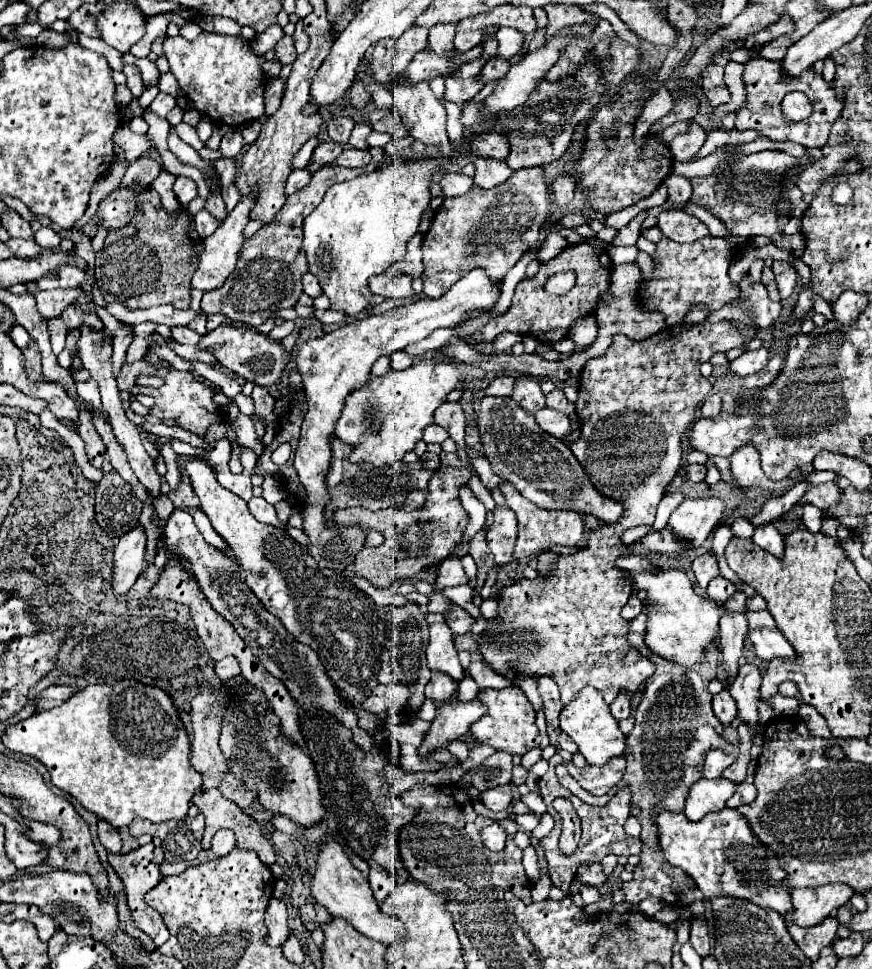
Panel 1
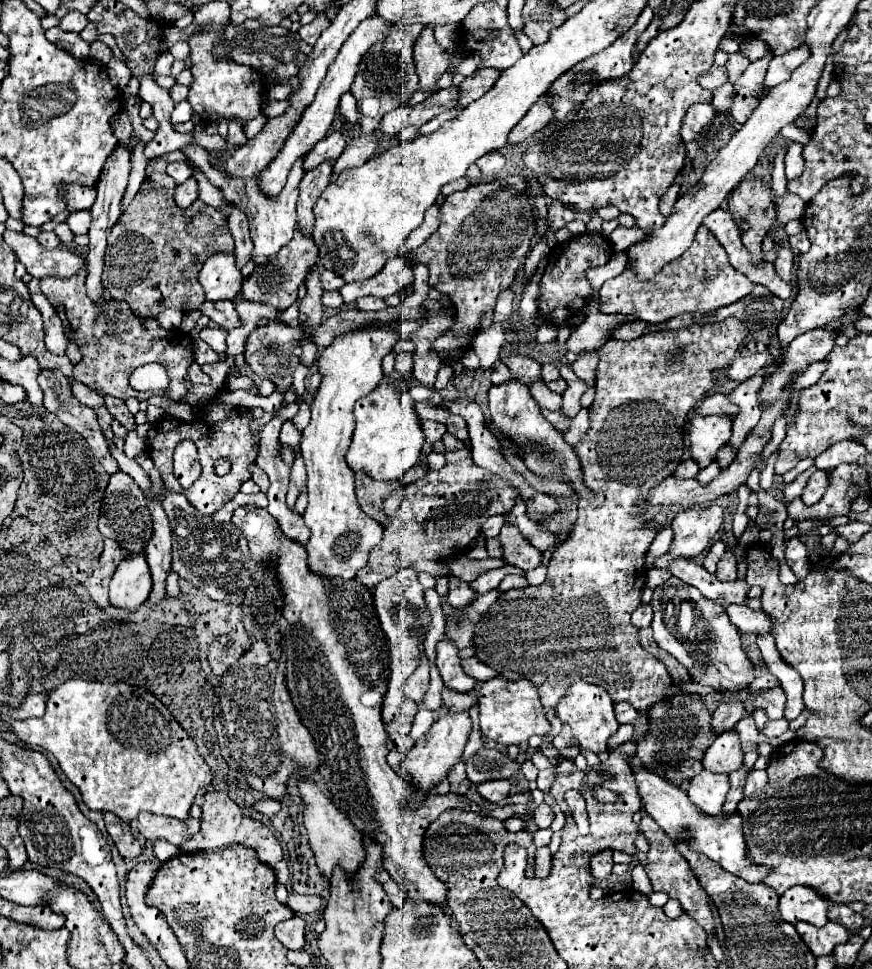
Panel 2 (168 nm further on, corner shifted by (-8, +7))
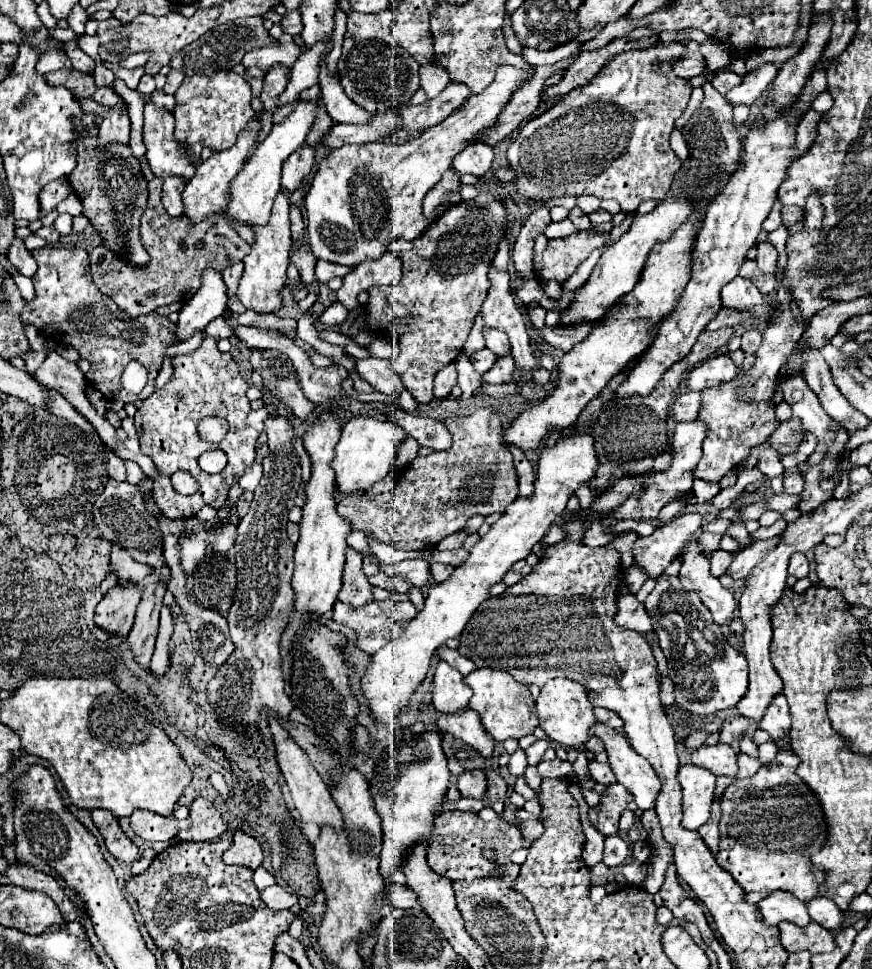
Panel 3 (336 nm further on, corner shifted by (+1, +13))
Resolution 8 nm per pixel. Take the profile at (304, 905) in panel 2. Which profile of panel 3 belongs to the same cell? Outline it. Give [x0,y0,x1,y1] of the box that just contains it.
[260,885,298,911]

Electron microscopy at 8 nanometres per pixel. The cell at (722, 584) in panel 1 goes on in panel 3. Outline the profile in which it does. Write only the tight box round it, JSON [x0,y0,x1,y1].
[710,549,732,577]

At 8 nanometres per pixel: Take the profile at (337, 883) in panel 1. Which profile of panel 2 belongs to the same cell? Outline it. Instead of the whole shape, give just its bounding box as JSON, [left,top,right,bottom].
[299,781,365,881]

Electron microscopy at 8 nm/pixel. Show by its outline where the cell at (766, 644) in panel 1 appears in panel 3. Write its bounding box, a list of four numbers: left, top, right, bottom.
[680,541,734,625]

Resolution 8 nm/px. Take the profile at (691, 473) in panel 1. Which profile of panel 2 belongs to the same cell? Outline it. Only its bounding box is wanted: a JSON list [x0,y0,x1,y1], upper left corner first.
[675,459,699,477]

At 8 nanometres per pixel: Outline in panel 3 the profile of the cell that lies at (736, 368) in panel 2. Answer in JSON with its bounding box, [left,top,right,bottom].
[684,353,738,391]

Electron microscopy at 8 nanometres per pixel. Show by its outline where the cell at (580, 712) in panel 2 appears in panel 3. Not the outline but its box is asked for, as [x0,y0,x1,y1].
[536,679,596,747]

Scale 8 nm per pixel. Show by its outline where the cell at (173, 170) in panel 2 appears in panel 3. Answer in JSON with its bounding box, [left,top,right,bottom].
[144,101,196,181]

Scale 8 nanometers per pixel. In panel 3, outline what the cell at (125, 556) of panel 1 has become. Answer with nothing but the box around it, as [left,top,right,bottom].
[94,583,140,637]

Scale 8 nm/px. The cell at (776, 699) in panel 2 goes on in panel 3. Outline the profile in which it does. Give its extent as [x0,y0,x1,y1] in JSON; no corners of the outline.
[760,697,790,743]

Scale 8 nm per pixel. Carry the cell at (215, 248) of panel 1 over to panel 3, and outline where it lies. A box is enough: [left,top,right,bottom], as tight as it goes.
[176,273,226,341]

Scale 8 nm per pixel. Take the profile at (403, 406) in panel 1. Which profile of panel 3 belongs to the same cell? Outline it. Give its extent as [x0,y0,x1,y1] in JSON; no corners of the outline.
[332,415,406,495]

